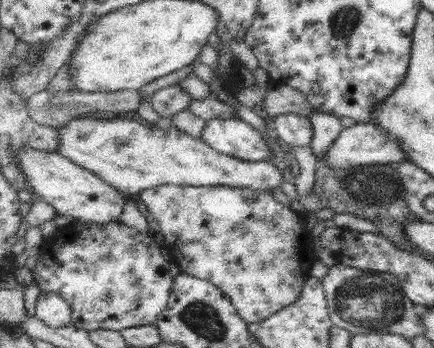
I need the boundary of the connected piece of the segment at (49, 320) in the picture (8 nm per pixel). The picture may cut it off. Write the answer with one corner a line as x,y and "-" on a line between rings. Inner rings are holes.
42,291
37,298
35,316
50,327
69,326
73,323
73,305
58,292

